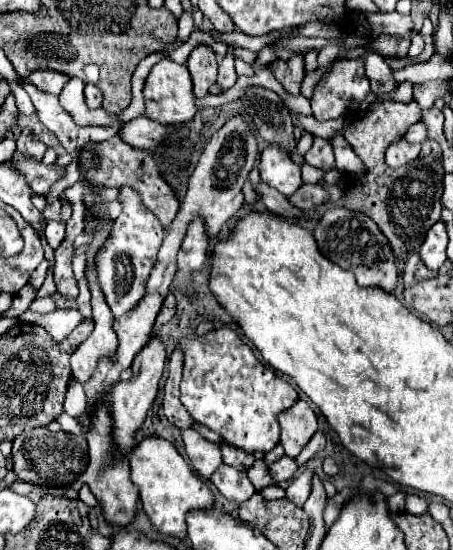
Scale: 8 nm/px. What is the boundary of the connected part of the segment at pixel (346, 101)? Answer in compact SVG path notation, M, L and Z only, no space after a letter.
M338 60L322 78L312 96L314 118L320 122L346 116L352 100L362 102L370 94L370 80L362 60Z

